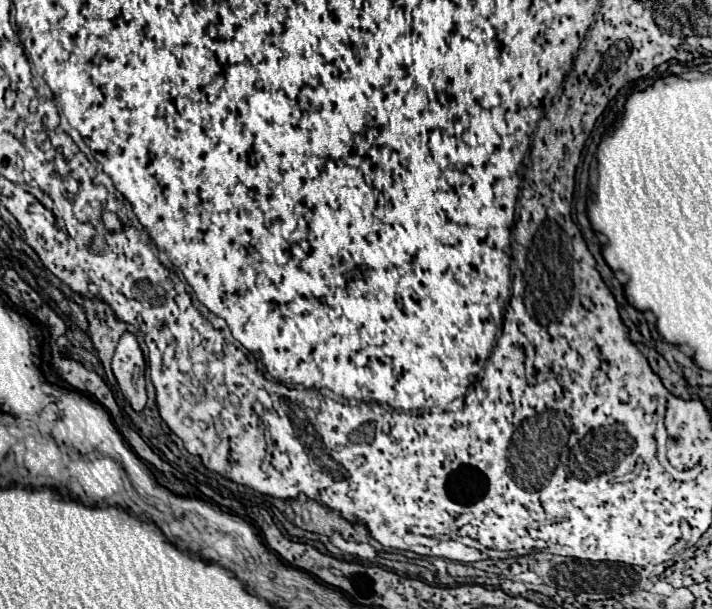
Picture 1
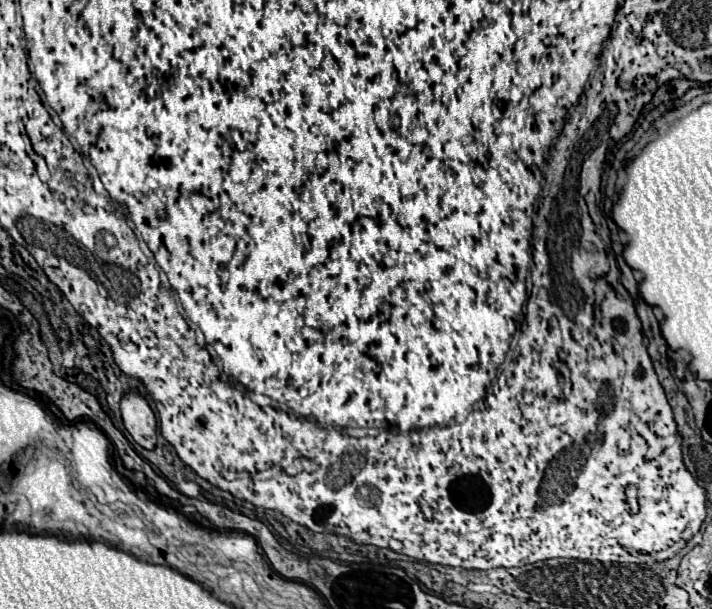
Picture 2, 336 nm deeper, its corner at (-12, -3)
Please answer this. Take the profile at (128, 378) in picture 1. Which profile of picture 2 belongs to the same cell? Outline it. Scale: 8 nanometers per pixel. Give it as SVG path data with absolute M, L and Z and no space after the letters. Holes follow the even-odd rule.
M128 394L122 398L120 412L122 412L124 428L132 436L132 440L146 450L154 450L156 418L154 418L154 412L150 410L148 402L138 394Z

